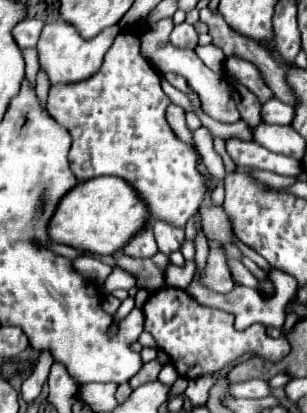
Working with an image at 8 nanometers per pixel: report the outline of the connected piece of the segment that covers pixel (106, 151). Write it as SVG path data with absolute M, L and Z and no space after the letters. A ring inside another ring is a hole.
M128 28L118 34L114 44L104 56L102 68L76 84L56 84L50 88L46 108L58 124L70 130L70 168L80 182L98 176L120 176L132 184L146 200L154 220L164 220L176 228L184 228L186 222L198 212L198 206L206 194L204 176L196 170L198 156L194 148L180 142L166 122L166 108L170 98L160 86L160 74L140 52L140 28Z

